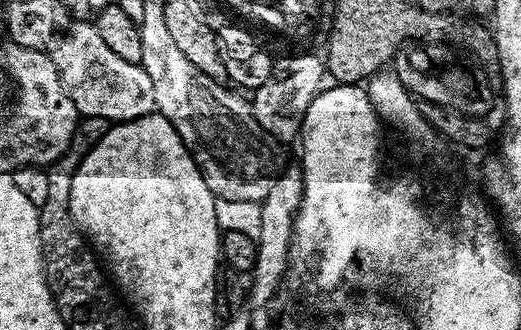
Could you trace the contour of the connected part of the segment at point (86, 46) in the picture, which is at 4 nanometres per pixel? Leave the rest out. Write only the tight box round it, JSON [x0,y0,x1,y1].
[51,23,156,122]

